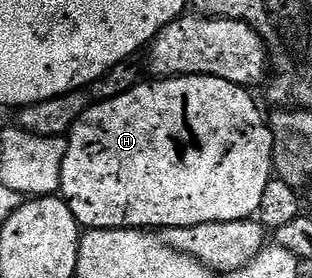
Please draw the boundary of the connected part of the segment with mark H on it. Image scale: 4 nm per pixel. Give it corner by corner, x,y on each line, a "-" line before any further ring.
186,76
185,78
162,78
159,80
144,80
135,86
130,92
126,92
117,98
111,98
105,102
96,102
89,105
84,115
77,120
74,128
66,135
66,145
64,147
64,159
62,160
62,180
60,181
60,194
65,202
67,202
70,212
74,212
76,221
81,227
89,230
148,230
160,232
169,226
193,226
194,224
210,224
211,222
225,222
226,220
242,220
243,218
253,217
259,211
262,204
262,191
266,188
266,184
274,176
274,163
272,161
272,127
269,119
264,118
262,111
256,107
256,102
251,98
249,91
238,84
230,84
230,80
222,80
214,76

